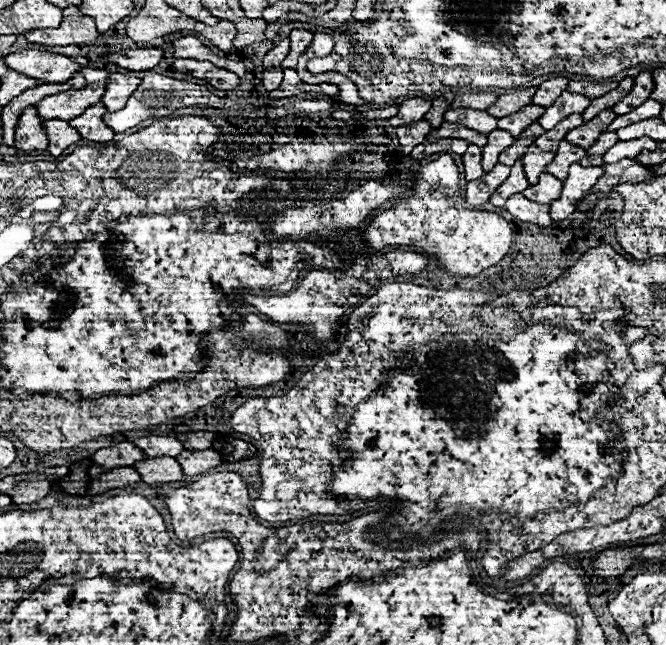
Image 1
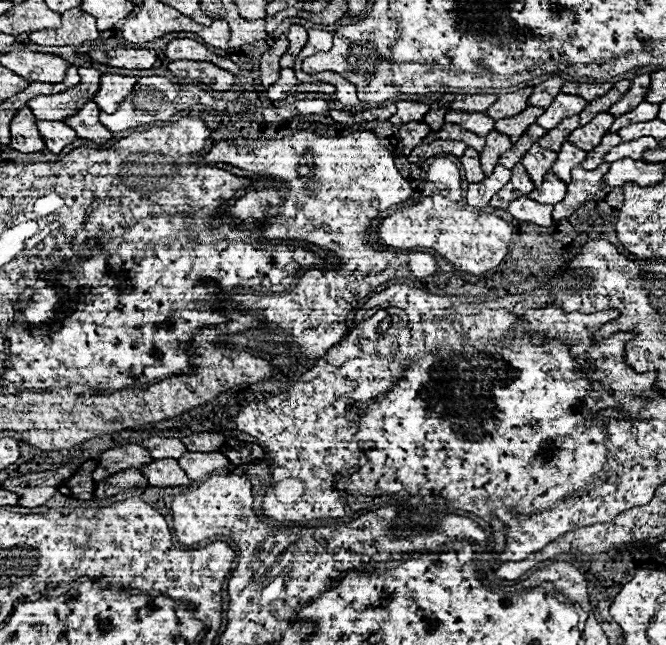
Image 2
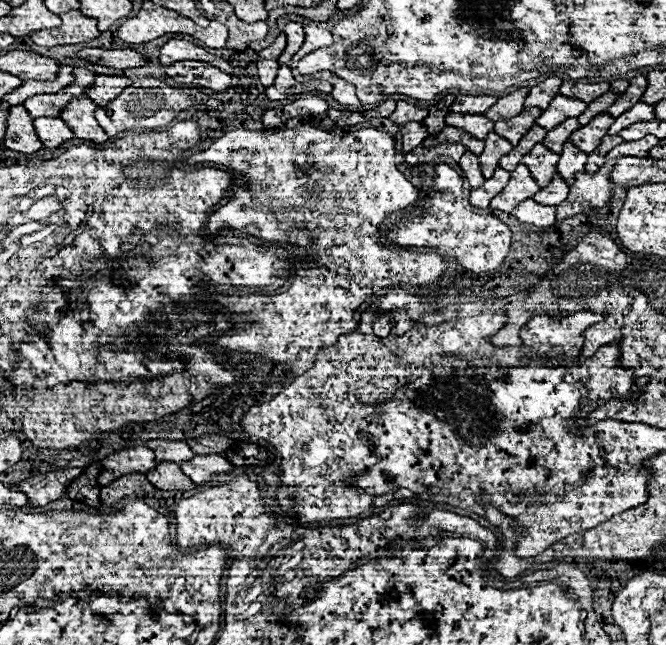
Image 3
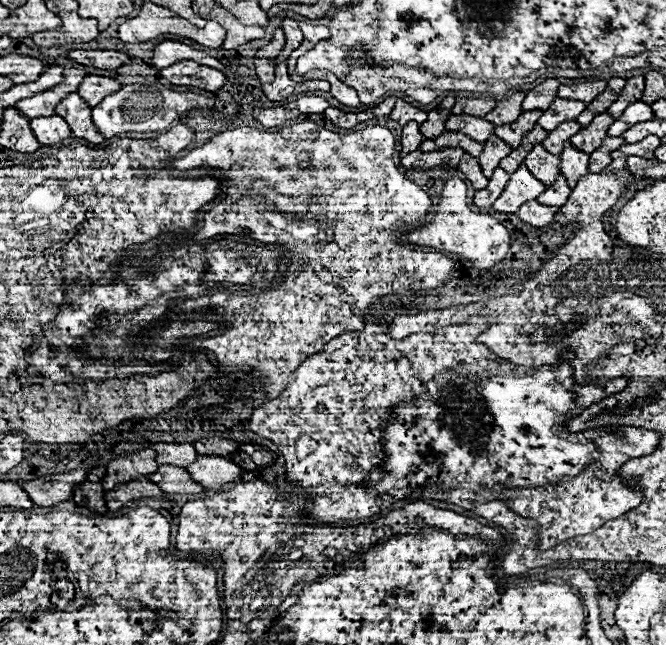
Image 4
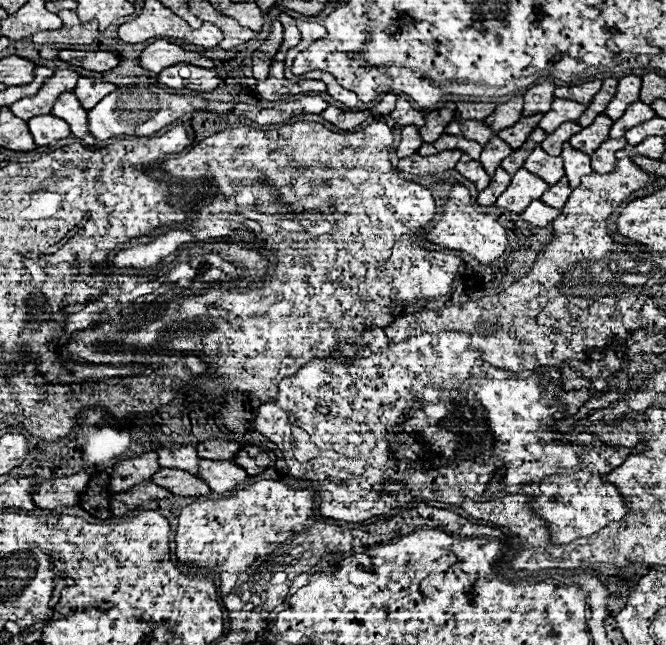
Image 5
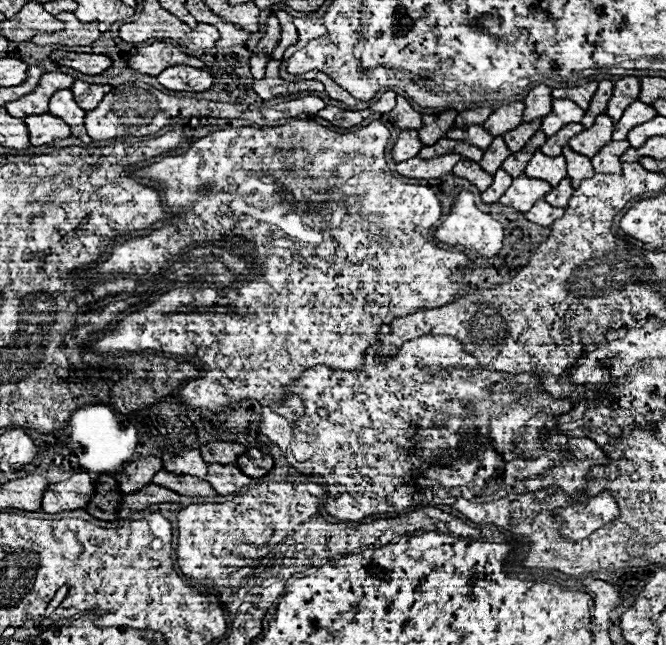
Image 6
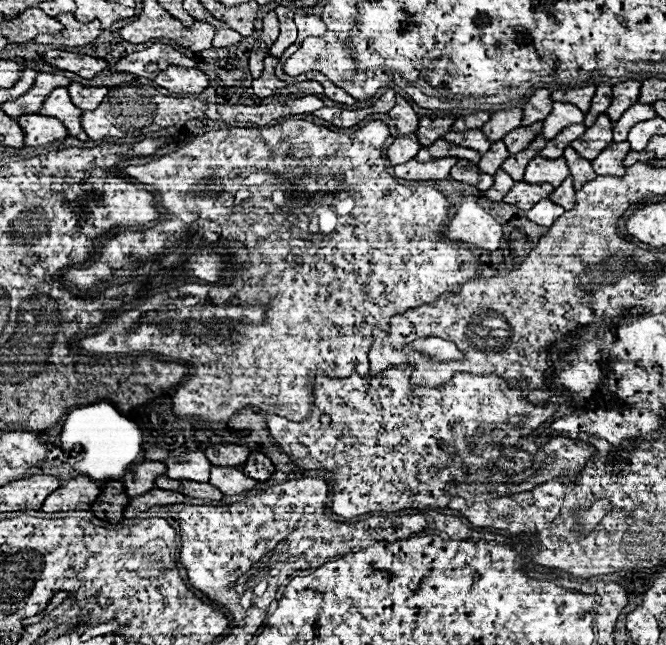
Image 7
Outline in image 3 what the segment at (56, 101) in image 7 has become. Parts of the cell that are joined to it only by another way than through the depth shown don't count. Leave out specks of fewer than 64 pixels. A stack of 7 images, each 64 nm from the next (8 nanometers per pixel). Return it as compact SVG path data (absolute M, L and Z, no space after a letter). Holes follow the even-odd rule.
M90 98L72 100L62 112L62 120L66 120L66 124L70 124L76 138L102 144L108 140L108 136L94 120L94 108L98 108L98 106Z

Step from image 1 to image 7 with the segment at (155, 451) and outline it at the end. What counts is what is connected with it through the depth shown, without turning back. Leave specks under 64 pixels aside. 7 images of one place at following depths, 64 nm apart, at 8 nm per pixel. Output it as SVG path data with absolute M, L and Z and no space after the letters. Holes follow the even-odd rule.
M190 452L184 460L166 460L166 474L176 480L208 482L210 462L202 452Z

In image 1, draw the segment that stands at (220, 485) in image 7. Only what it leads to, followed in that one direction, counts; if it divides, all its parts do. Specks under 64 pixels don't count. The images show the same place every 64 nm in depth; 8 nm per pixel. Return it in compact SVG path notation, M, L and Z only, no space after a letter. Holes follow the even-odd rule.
M182 450L178 456L176 456L178 464L182 466L182 472L186 476L198 476L198 474L204 474L208 472L210 468L222 464L222 458L218 452L214 450L206 450L206 452L190 452L190 450Z

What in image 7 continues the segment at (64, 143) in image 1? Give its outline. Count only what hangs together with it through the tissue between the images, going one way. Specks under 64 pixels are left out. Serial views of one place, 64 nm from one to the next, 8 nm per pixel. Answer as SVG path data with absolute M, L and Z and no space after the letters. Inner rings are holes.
M26 114L26 116L20 116L18 122L22 124L26 146L42 146L42 144L50 144L68 136L66 126L60 120L54 120L50 116Z

